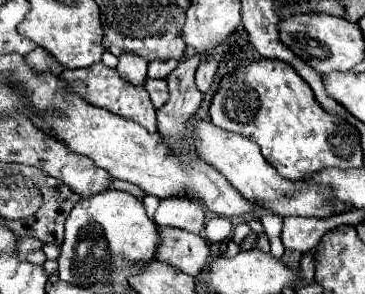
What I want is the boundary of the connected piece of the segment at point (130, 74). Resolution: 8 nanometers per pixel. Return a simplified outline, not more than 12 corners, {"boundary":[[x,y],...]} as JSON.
{"boundary":[[130,52],[120,54],[118,74],[144,84],[148,62]]}

